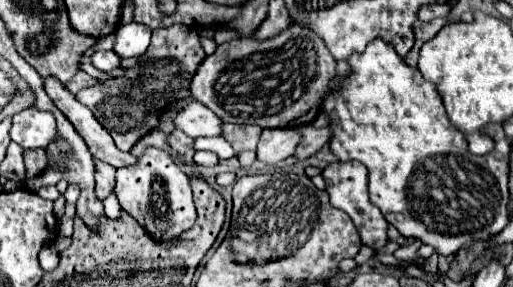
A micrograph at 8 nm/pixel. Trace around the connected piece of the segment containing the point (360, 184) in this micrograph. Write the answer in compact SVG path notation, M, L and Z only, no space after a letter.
M333 162L333 164L329 164L323 170L323 178L325 178L325 184L327 184L327 194L329 194L331 204L351 216L351 220L355 222L355 226L359 230L361 244L373 248L375 252L379 248L383 248L387 244L387 240L389 240L389 236L387 236L389 222L381 214L381 210L375 208L369 202L369 194L367 194L367 170L365 170L365 166L359 164L359 162Z

